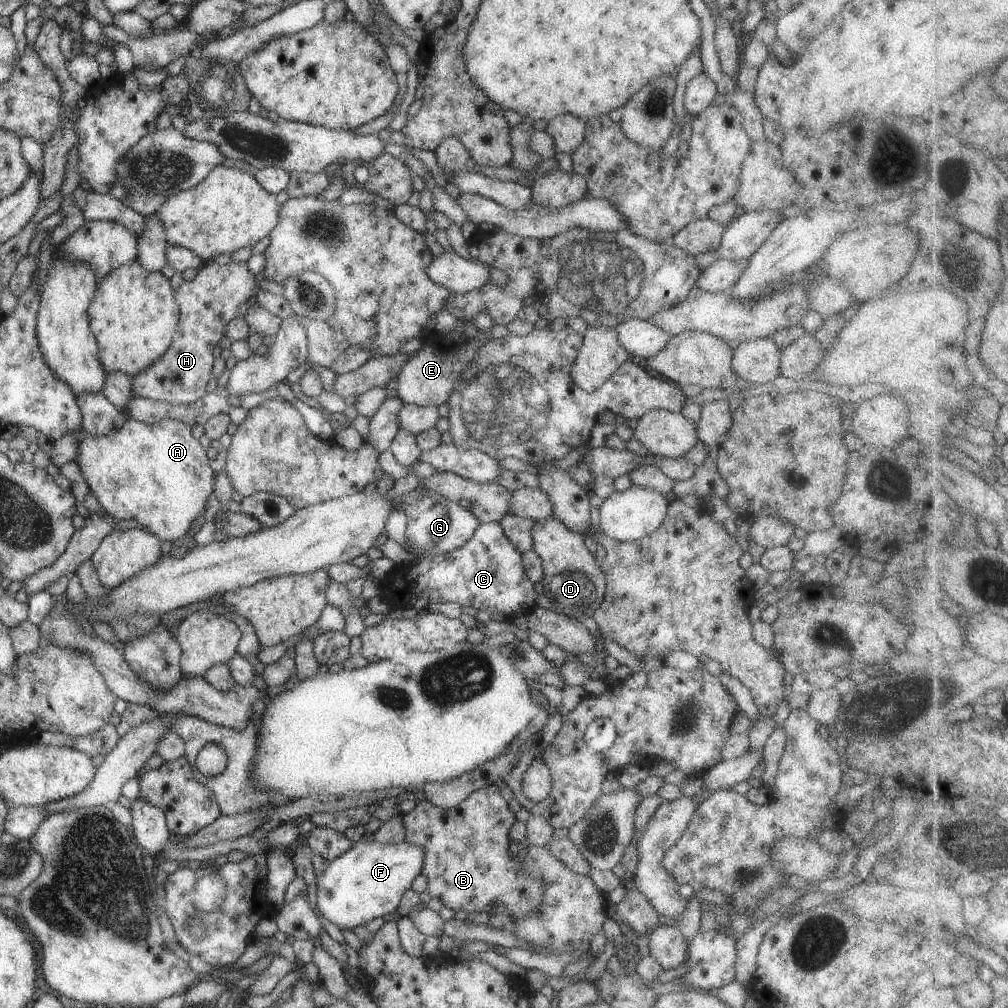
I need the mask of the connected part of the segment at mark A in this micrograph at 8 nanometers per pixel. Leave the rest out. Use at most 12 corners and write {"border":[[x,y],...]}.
{"border":[[127,418],[76,462],[107,514],[189,537],[215,489],[192,427]]}

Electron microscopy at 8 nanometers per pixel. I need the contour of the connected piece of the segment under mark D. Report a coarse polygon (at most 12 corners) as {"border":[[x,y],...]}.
{"border":[[556,517],[536,521],[552,610],[581,620],[602,604],[605,574]]}

